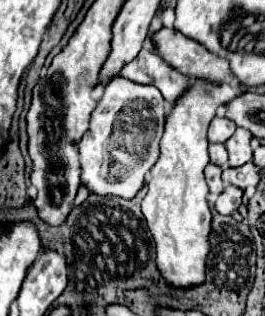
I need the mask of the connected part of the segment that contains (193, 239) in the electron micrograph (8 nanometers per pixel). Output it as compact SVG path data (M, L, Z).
M191 78L189 88L177 98L177 102L171 106L171 112L165 120L165 134L161 138L161 156L155 162L155 166L149 172L147 180L147 196L141 202L147 226L153 234L155 246L157 246L157 268L165 276L165 280L173 286L195 286L205 280L205 258L209 254L209 232L211 232L211 212L207 204L207 182L203 178L203 168L209 164L207 154L207 126L217 114L217 108L221 108L223 102L233 100L241 94L239 86L229 84L211 84L205 78Z

